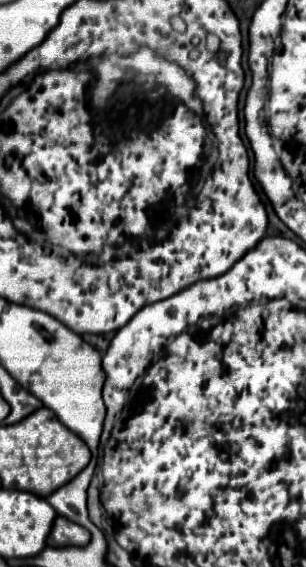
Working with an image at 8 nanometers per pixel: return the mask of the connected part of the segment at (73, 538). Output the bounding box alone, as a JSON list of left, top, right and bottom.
[48,516,90,548]

